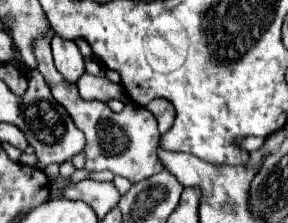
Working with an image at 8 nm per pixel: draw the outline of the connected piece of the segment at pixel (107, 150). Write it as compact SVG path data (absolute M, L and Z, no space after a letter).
M48 34L46 38L38 40L34 46L36 58L38 58L38 72L44 76L44 80L48 82L52 96L68 110L68 114L72 116L74 124L84 132L86 136L86 170L110 170L116 176L128 178L132 184L138 184L142 180L148 180L150 176L162 172L162 162L158 160L158 124L156 118L140 104L128 102L124 106L124 110L120 114L112 112L108 108L108 104L98 102L98 100L82 100L78 96L78 88L76 84L70 84L56 68L54 68L54 60L52 60L52 52L50 52L50 38L52 34Z

